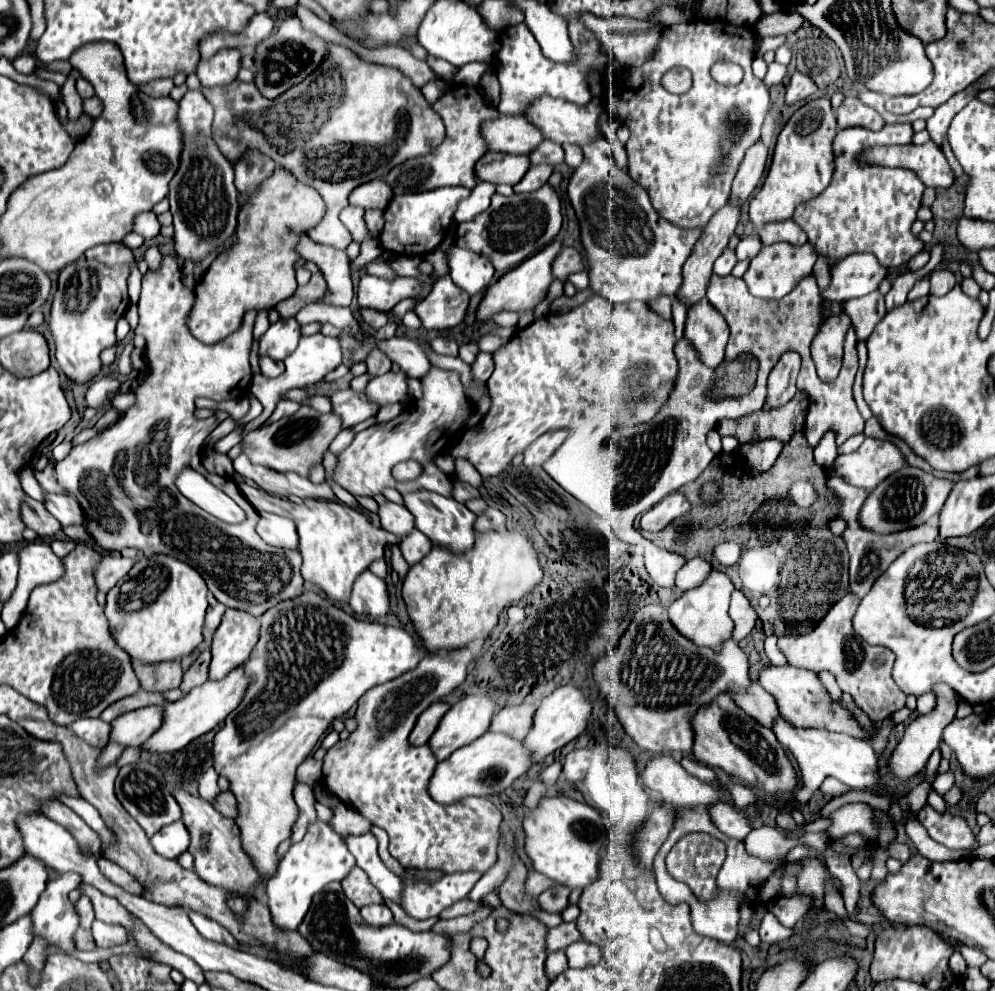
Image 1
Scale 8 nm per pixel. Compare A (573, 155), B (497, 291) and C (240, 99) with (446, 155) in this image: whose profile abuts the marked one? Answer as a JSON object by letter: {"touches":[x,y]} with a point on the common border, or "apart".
{"A":"apart","B":"apart","C":{"touches":[431,150]}}

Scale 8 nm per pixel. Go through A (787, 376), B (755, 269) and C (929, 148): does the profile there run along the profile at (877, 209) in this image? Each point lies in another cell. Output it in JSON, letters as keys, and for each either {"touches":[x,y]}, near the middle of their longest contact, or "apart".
{"A":"apart","B":{"touches":[813,248]},"C":{"touches":[892,166]}}

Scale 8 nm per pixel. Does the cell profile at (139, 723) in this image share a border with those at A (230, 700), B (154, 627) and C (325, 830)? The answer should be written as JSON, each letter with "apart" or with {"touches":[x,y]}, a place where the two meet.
{"A":{"touches":[157,730]},"B":"apart","C":"apart"}

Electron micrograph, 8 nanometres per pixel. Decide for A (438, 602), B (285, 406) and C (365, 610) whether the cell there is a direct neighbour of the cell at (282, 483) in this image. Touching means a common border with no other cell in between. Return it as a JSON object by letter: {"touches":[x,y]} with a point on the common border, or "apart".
{"A":"apart","B":"apart","C":"apart"}

